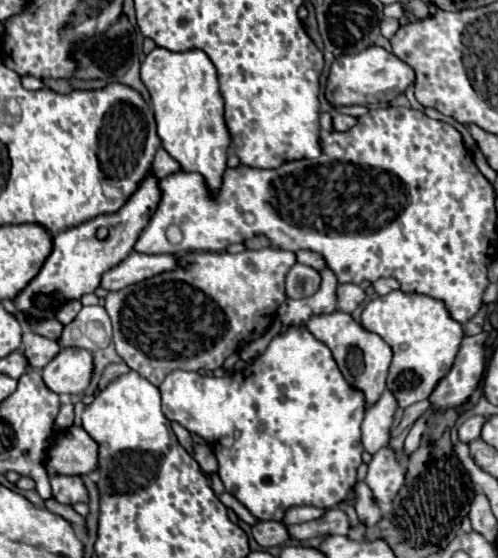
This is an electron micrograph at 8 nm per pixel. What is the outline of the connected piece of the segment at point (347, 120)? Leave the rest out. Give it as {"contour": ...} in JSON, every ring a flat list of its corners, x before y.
{"contour":[[332,113,332,127,334,131,346,131,350,127,356,125,356,119,350,115,342,115,342,113]]}

